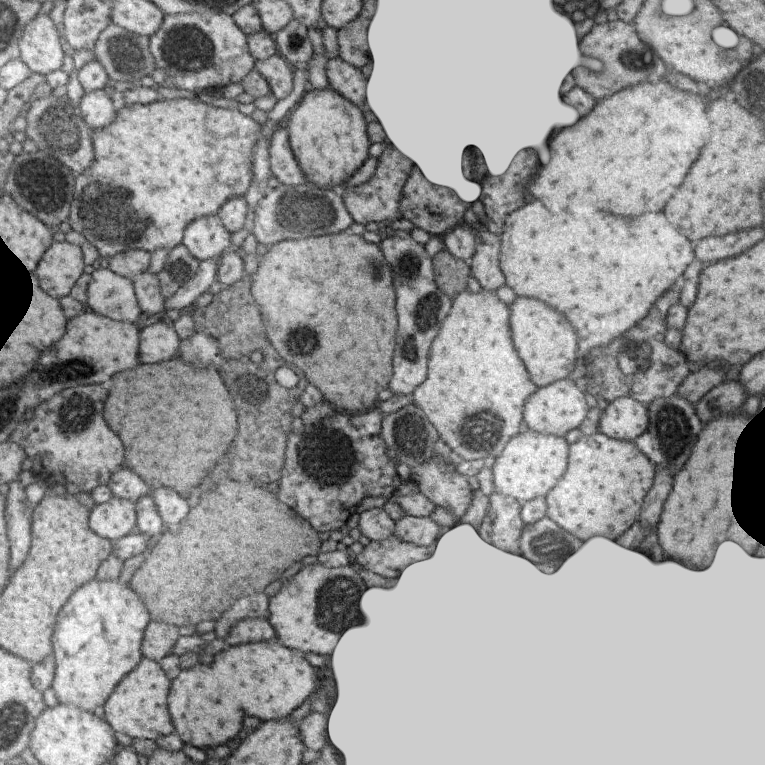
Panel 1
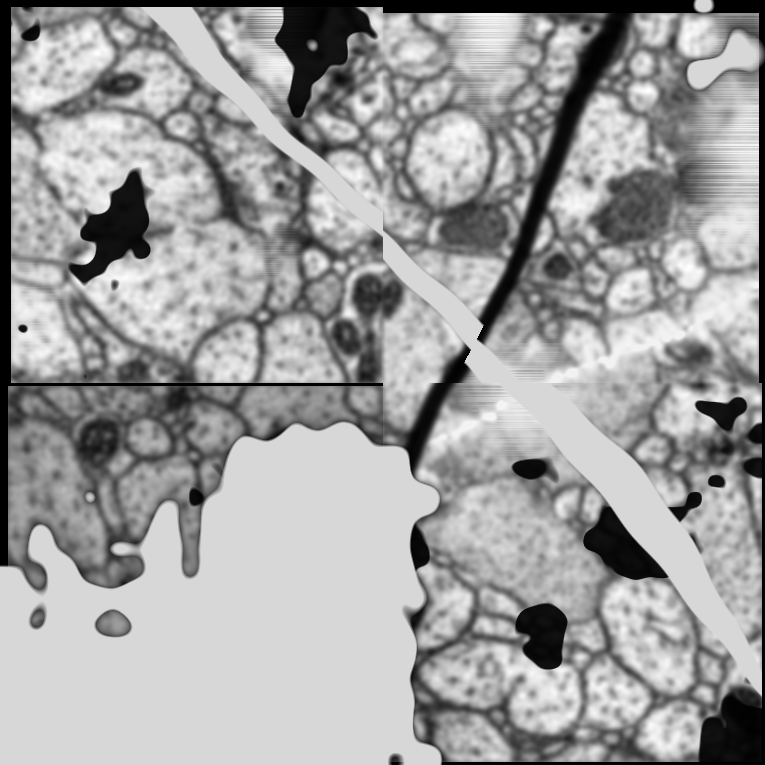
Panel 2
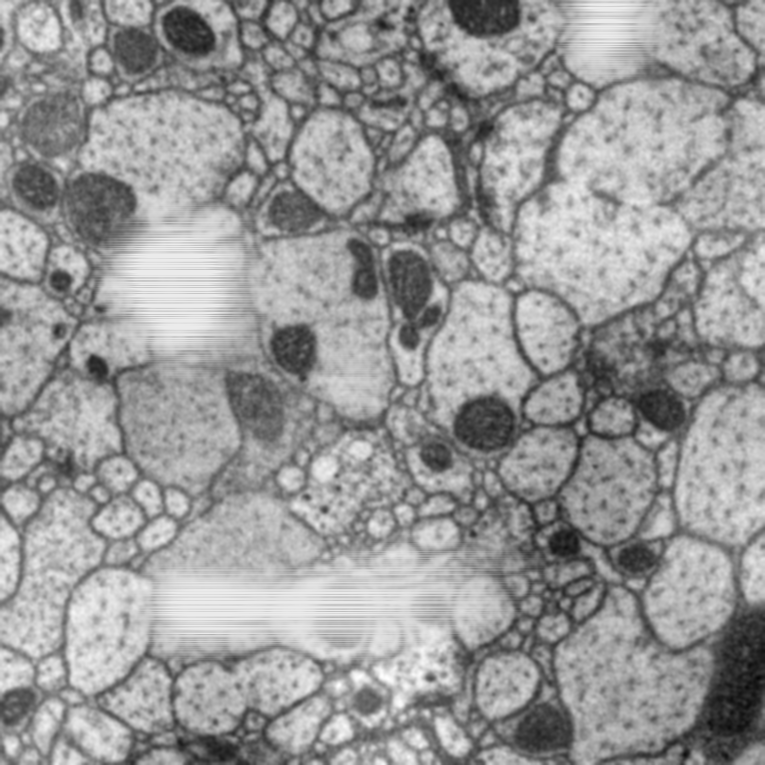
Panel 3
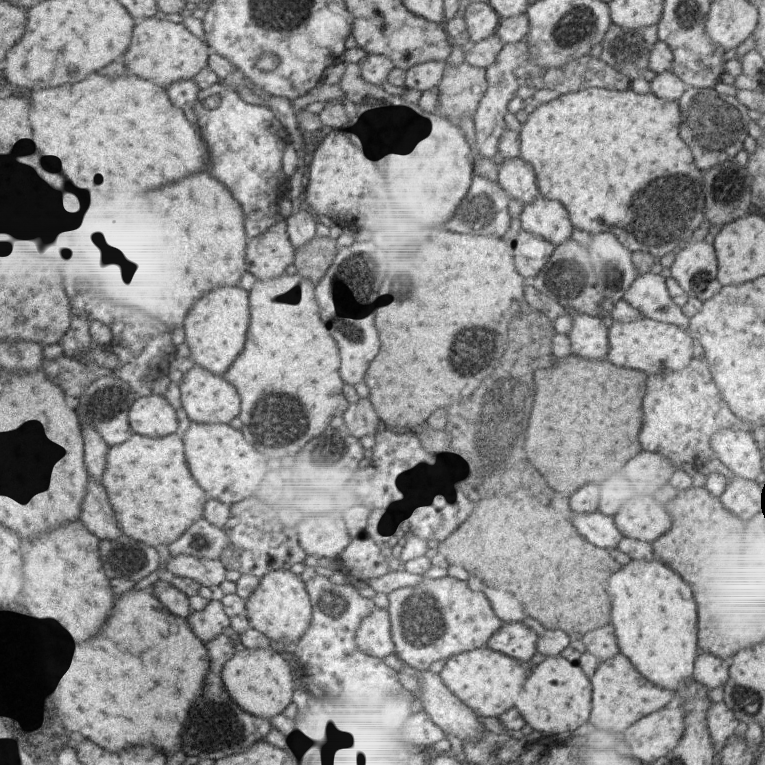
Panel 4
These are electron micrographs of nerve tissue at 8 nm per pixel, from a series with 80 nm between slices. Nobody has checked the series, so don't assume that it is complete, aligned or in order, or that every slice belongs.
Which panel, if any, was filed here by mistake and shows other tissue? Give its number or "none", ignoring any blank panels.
none

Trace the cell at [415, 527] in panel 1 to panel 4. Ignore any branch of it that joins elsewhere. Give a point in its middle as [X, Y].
[324, 535]

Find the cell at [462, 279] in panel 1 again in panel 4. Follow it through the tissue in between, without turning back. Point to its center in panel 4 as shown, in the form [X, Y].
[313, 260]

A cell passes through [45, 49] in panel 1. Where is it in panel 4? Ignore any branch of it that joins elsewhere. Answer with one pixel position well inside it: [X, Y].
[731, 20]

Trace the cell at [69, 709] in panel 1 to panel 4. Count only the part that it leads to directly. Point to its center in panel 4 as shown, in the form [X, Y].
[653, 737]

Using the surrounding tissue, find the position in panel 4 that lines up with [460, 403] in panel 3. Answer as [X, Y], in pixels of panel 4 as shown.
[304, 403]

